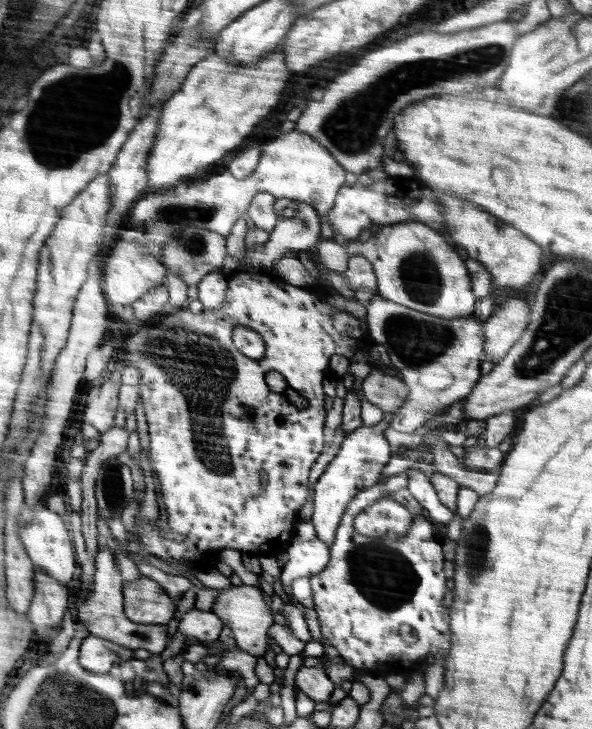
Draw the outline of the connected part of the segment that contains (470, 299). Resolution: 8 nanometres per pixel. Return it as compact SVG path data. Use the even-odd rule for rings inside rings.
M414 221L388 225L373 236L351 239L346 246L351 257L362 254L372 263L377 276L376 292L384 298L442 319L473 315L478 298L470 288L464 259L429 225Z

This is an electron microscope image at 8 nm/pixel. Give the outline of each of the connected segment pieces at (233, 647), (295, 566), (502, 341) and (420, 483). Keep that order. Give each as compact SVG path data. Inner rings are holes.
M226 624L220 632L219 640L220 646L224 648L220 669L224 672L238 672L245 681L248 693L253 694L254 687L259 683L259 678L255 673L258 657L238 647L232 630Z
M316 537L314 540L299 544L288 552L288 561L281 569L279 584L291 586L292 581L300 577L320 574L331 562L330 545Z
M512 297L504 301L502 306L496 307L483 322L486 341L482 360L496 364L507 356L507 352L527 330L530 316L531 306L522 297Z
M414 467L408 468L406 472L408 475L407 488L410 490L410 494L420 503L425 514L432 516L432 519L436 520L436 524L448 524L450 520L459 518L457 512L450 511L450 508L447 508L439 500L430 478L420 470L414 470Z

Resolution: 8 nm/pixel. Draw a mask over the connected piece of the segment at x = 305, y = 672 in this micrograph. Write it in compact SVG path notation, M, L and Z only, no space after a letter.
M318 667L298 668L295 675L295 684L304 694L314 699L314 702L329 702L336 686L323 669Z

